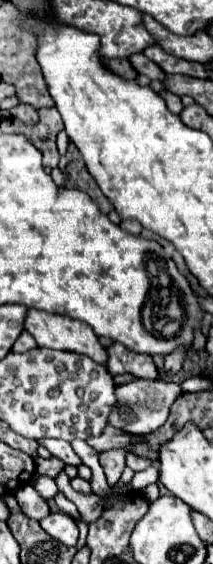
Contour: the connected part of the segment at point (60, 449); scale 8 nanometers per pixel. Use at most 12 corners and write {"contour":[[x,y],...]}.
{"contour":[[39,440],[65,464],[79,466],[81,458],[65,440]]}

